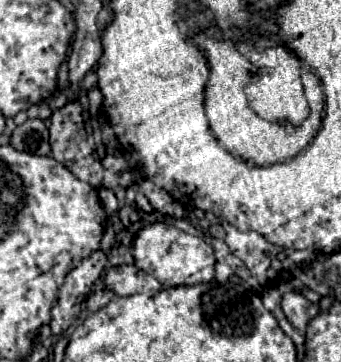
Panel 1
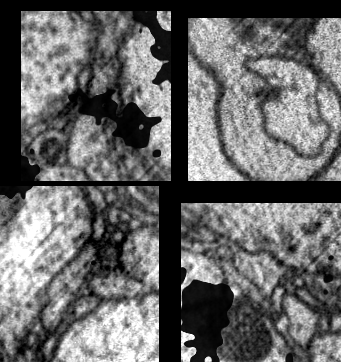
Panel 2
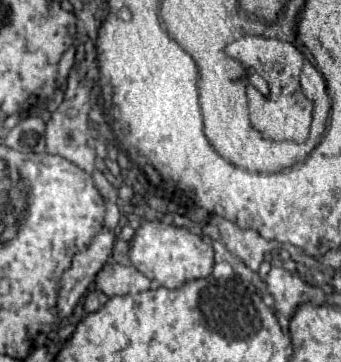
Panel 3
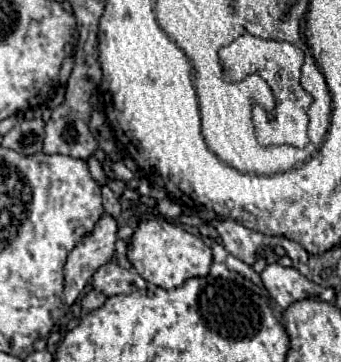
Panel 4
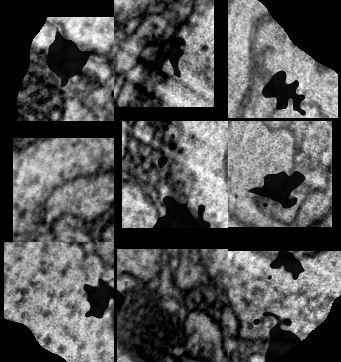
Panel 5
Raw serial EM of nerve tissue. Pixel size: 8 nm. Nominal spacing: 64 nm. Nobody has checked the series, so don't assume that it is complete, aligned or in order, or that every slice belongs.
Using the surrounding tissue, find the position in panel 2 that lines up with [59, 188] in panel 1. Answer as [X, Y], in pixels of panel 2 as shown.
[47, 192]

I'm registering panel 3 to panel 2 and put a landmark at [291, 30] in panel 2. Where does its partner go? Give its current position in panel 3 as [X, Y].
[274, 12]

